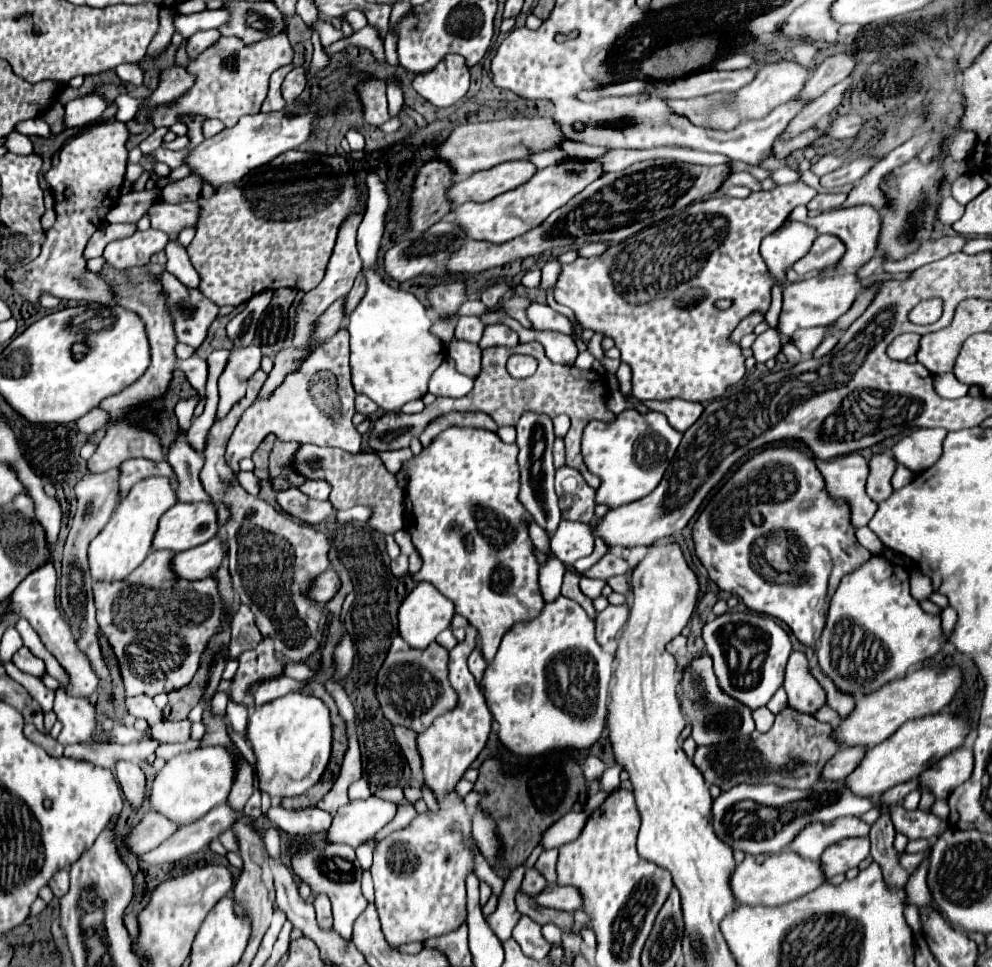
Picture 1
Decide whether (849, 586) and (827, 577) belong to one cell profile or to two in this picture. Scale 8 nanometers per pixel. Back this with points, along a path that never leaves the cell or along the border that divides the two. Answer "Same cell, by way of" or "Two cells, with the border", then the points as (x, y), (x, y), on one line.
Two cells, with the border (815, 648), (825, 627), (831, 598), (834, 596), (840, 581), (846, 575), (853, 573), (859, 566), (865, 565), (873, 555)

